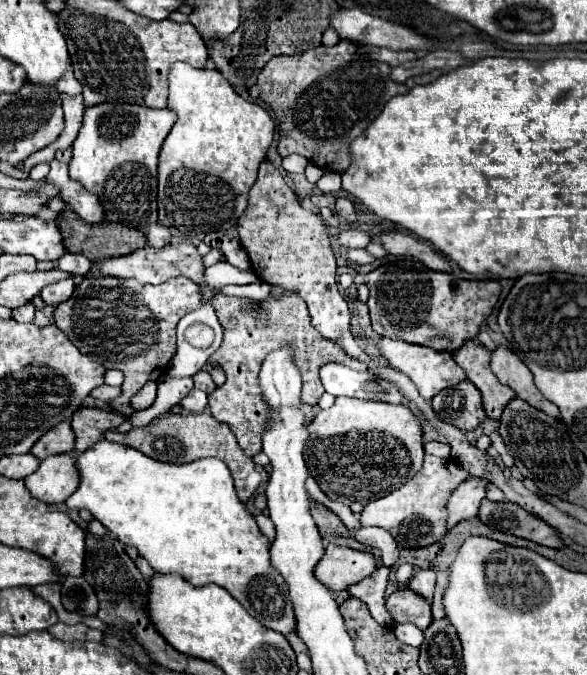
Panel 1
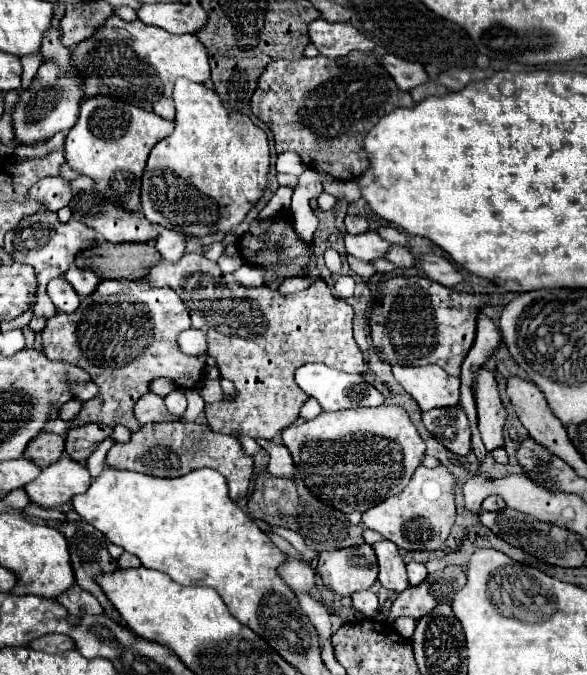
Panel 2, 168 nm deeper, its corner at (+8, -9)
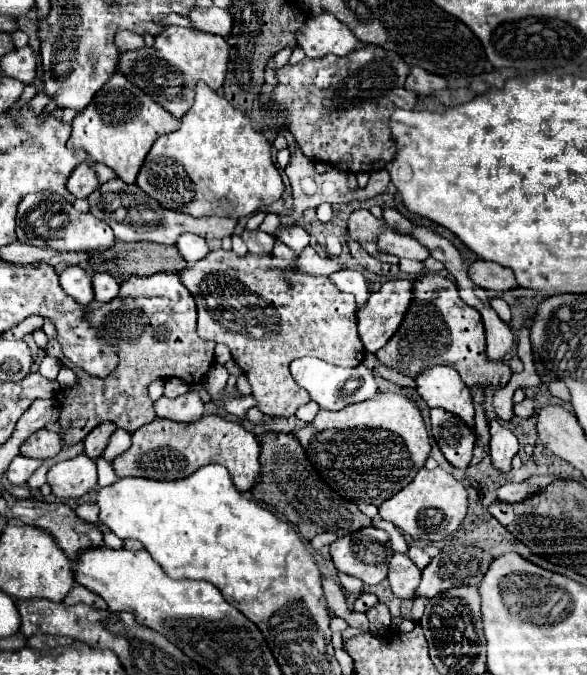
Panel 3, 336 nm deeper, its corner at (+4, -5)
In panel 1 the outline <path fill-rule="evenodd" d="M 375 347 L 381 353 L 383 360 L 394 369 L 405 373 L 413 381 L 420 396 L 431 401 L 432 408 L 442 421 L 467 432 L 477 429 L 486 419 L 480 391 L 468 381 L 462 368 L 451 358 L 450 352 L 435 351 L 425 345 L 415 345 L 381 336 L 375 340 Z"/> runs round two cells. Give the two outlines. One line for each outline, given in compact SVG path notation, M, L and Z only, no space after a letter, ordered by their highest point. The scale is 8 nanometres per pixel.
M381 336L375 340L375 347L381 353L383 360L386 360L394 369L405 373L418 388L420 396L428 401L431 401L432 397L442 389L452 387L452 385L466 379L466 374L451 358L450 352L435 351L430 347L425 347L425 345L415 345L400 339L389 339L389 337Z
M467 378L439 391L431 405L442 421L463 432L477 429L487 417L480 391Z

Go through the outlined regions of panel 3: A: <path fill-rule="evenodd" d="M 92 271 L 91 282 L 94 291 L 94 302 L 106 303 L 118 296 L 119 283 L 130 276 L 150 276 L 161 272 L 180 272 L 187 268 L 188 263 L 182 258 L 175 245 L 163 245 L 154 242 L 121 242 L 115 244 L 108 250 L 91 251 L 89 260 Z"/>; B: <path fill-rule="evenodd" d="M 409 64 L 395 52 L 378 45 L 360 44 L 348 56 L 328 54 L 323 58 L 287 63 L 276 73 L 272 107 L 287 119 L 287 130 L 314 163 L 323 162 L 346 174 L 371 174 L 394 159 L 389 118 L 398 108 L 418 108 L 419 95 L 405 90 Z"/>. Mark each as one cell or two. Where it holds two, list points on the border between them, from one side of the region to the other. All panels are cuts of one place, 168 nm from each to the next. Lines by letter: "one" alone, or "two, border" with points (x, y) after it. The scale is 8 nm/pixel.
A: two, border (92, 271), (101, 270), (107, 272), (118, 283)
B: one

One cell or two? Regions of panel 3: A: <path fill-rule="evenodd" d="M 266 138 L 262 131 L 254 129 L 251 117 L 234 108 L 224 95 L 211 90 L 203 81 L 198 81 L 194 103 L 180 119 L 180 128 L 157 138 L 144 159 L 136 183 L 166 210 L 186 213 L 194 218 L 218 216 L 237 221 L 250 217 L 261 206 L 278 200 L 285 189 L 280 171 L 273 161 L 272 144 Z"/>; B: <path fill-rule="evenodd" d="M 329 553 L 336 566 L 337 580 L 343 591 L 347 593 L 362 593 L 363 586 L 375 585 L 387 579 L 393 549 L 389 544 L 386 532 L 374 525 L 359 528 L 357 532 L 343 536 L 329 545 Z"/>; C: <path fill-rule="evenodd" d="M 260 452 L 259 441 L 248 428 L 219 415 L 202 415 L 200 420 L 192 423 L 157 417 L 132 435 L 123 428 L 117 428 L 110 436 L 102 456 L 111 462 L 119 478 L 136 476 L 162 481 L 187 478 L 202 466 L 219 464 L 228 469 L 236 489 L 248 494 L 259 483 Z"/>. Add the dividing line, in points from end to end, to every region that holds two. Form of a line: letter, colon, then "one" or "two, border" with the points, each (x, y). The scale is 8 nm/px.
A: one
B: two, border (337, 572), (357, 577), (365, 584)
C: two, border (131, 435), (128, 447), (120, 452), (111, 462)

